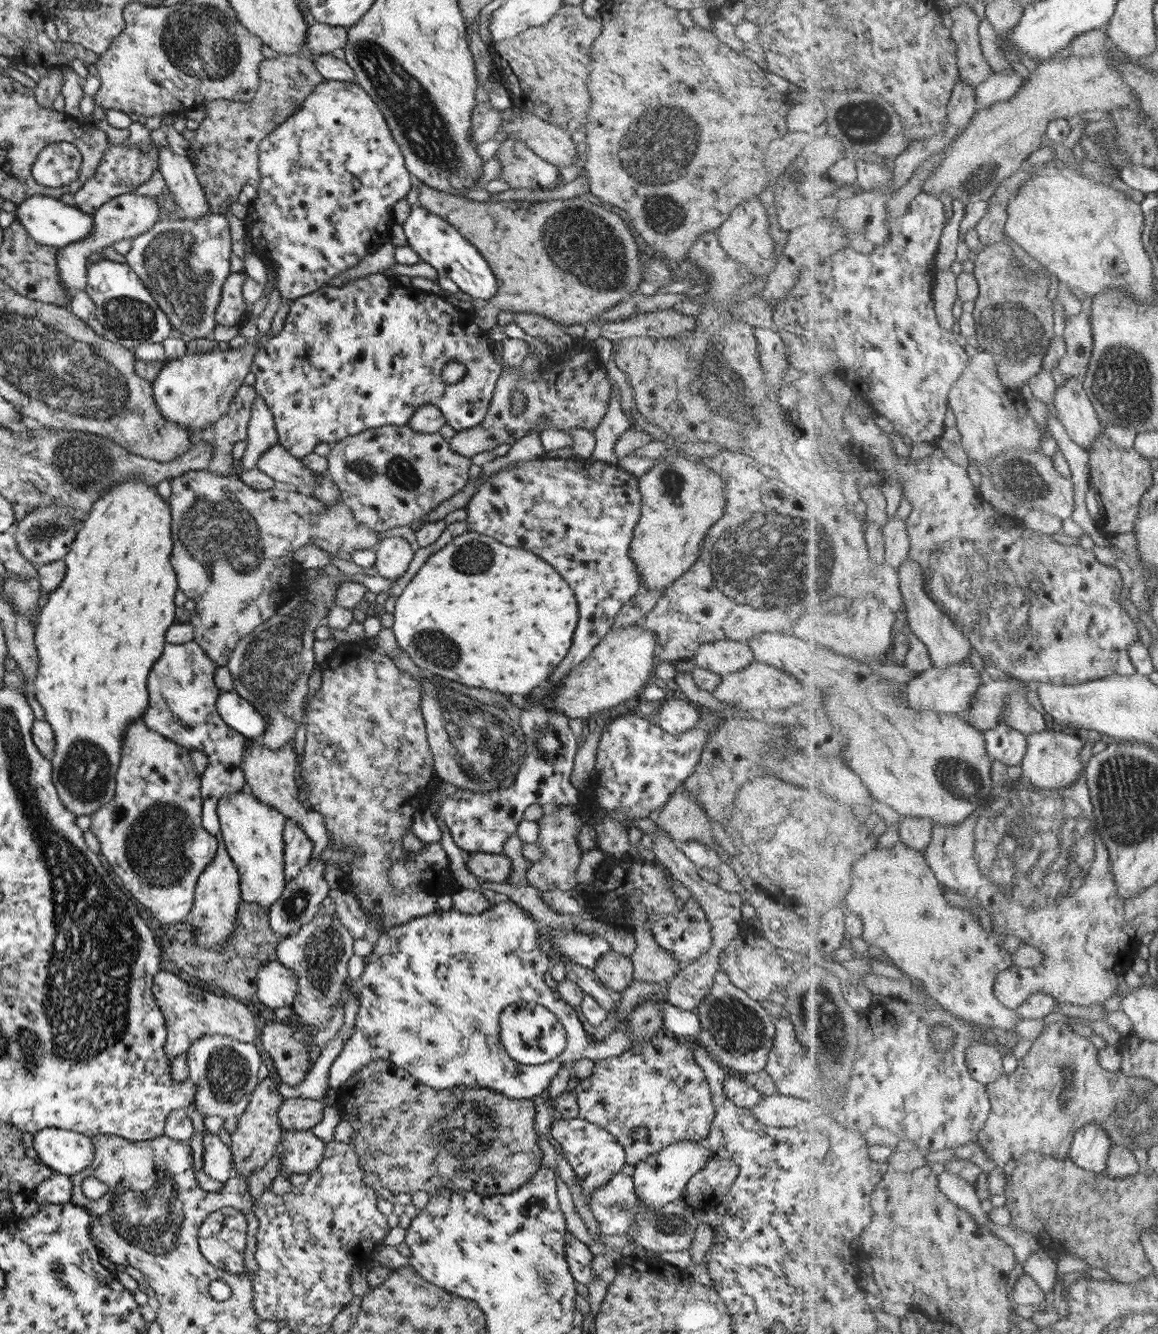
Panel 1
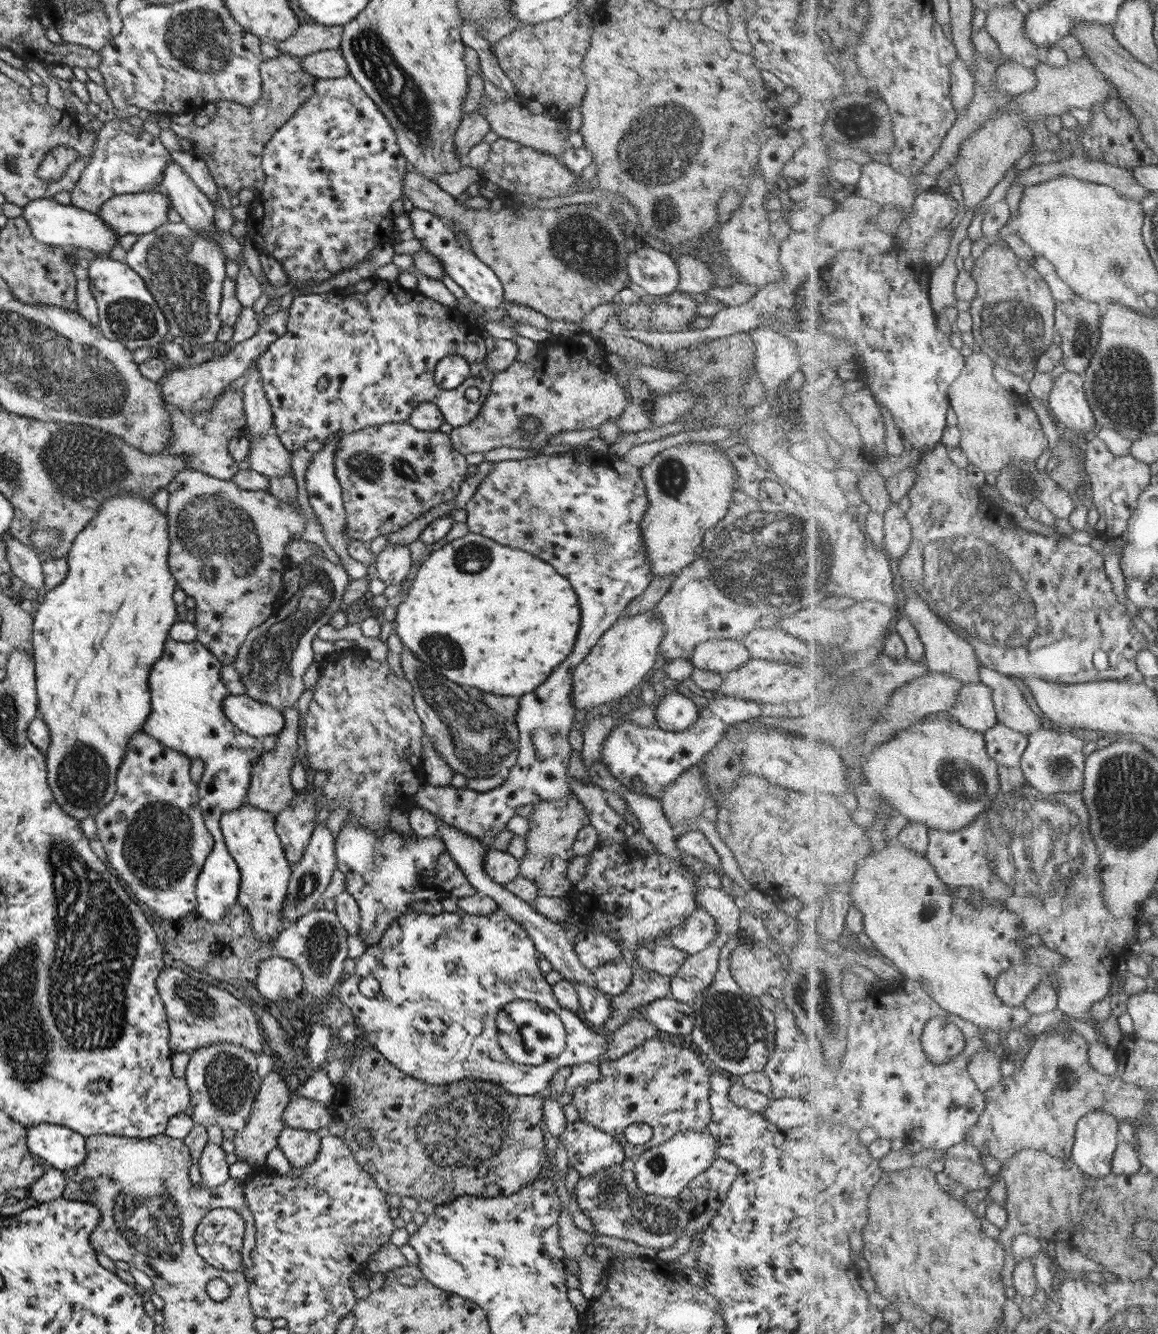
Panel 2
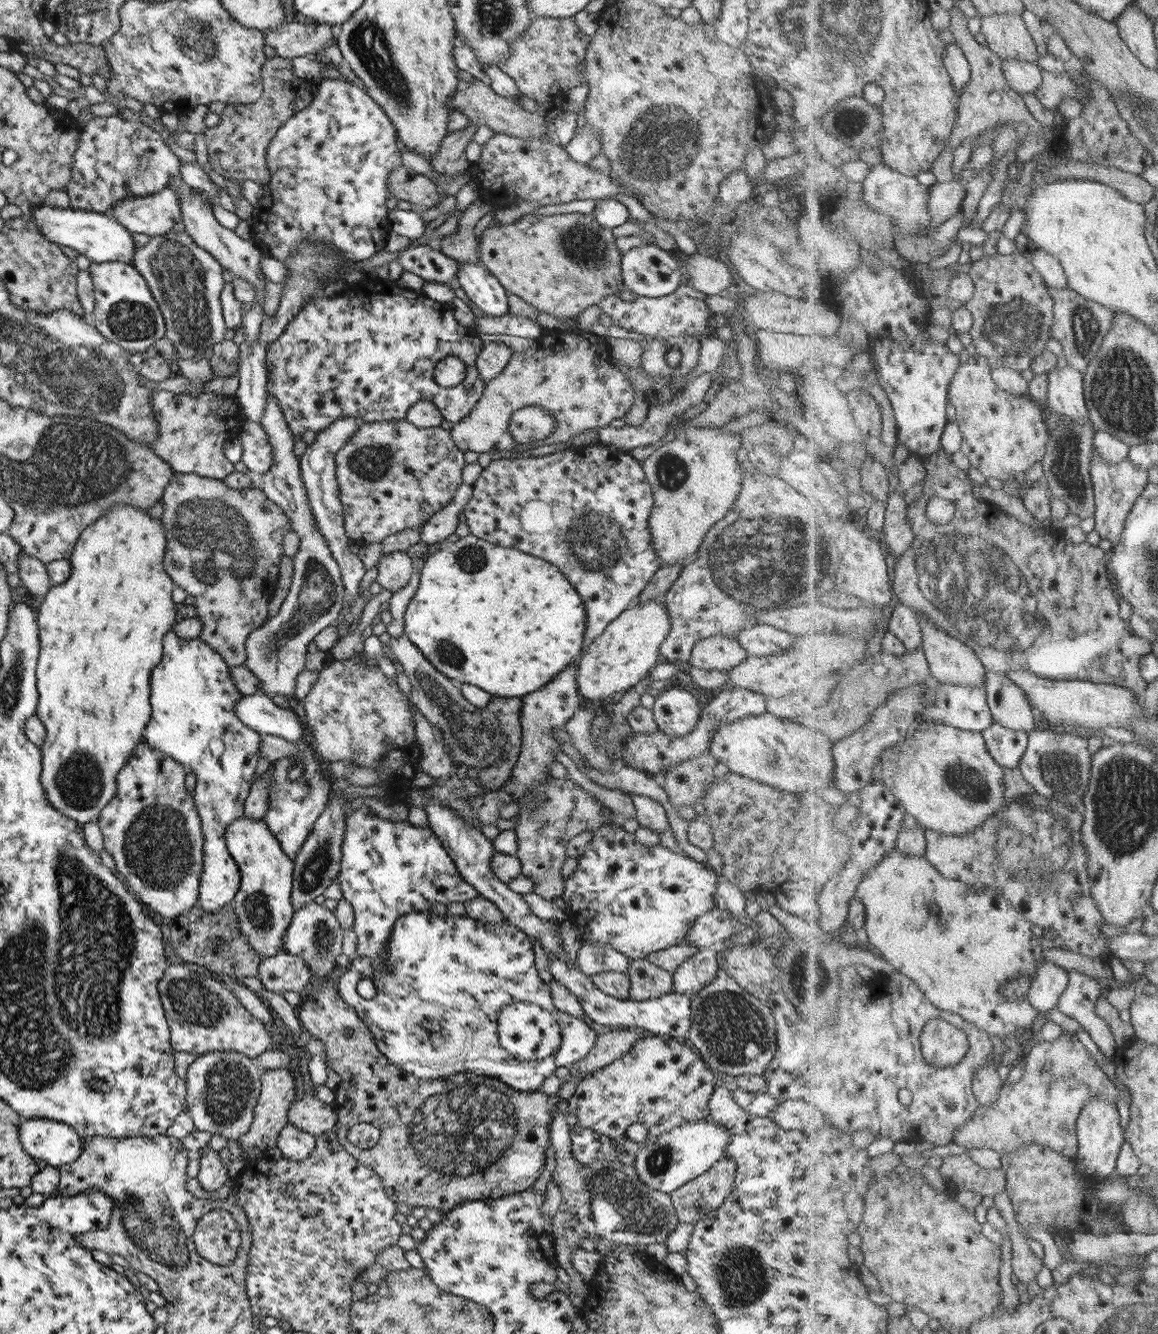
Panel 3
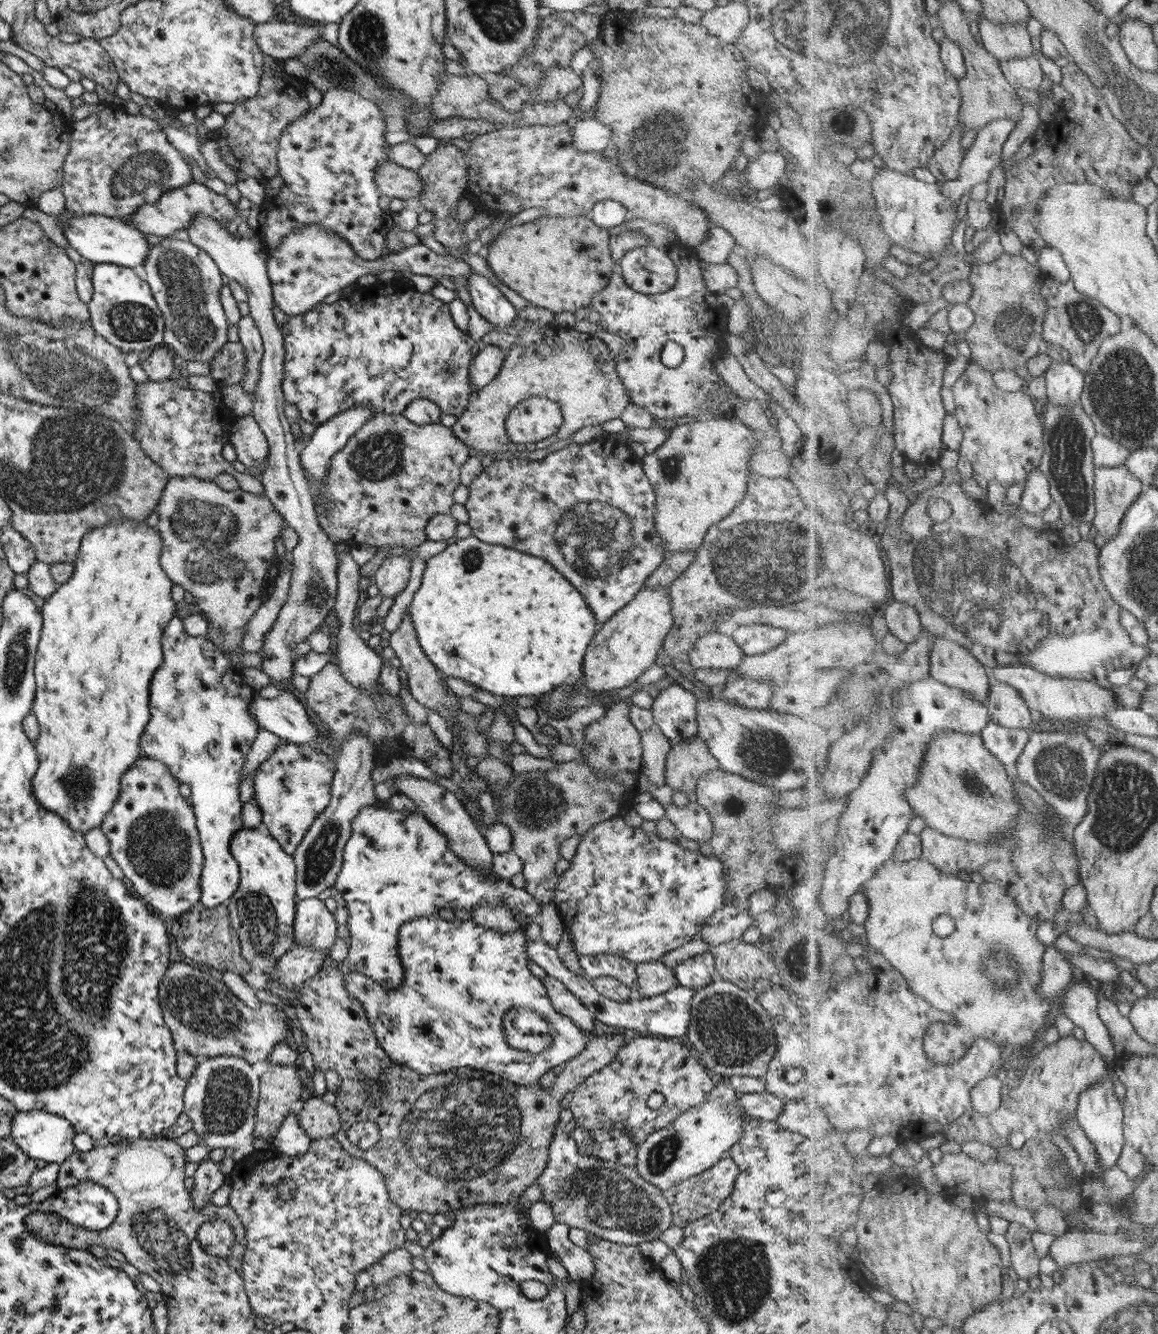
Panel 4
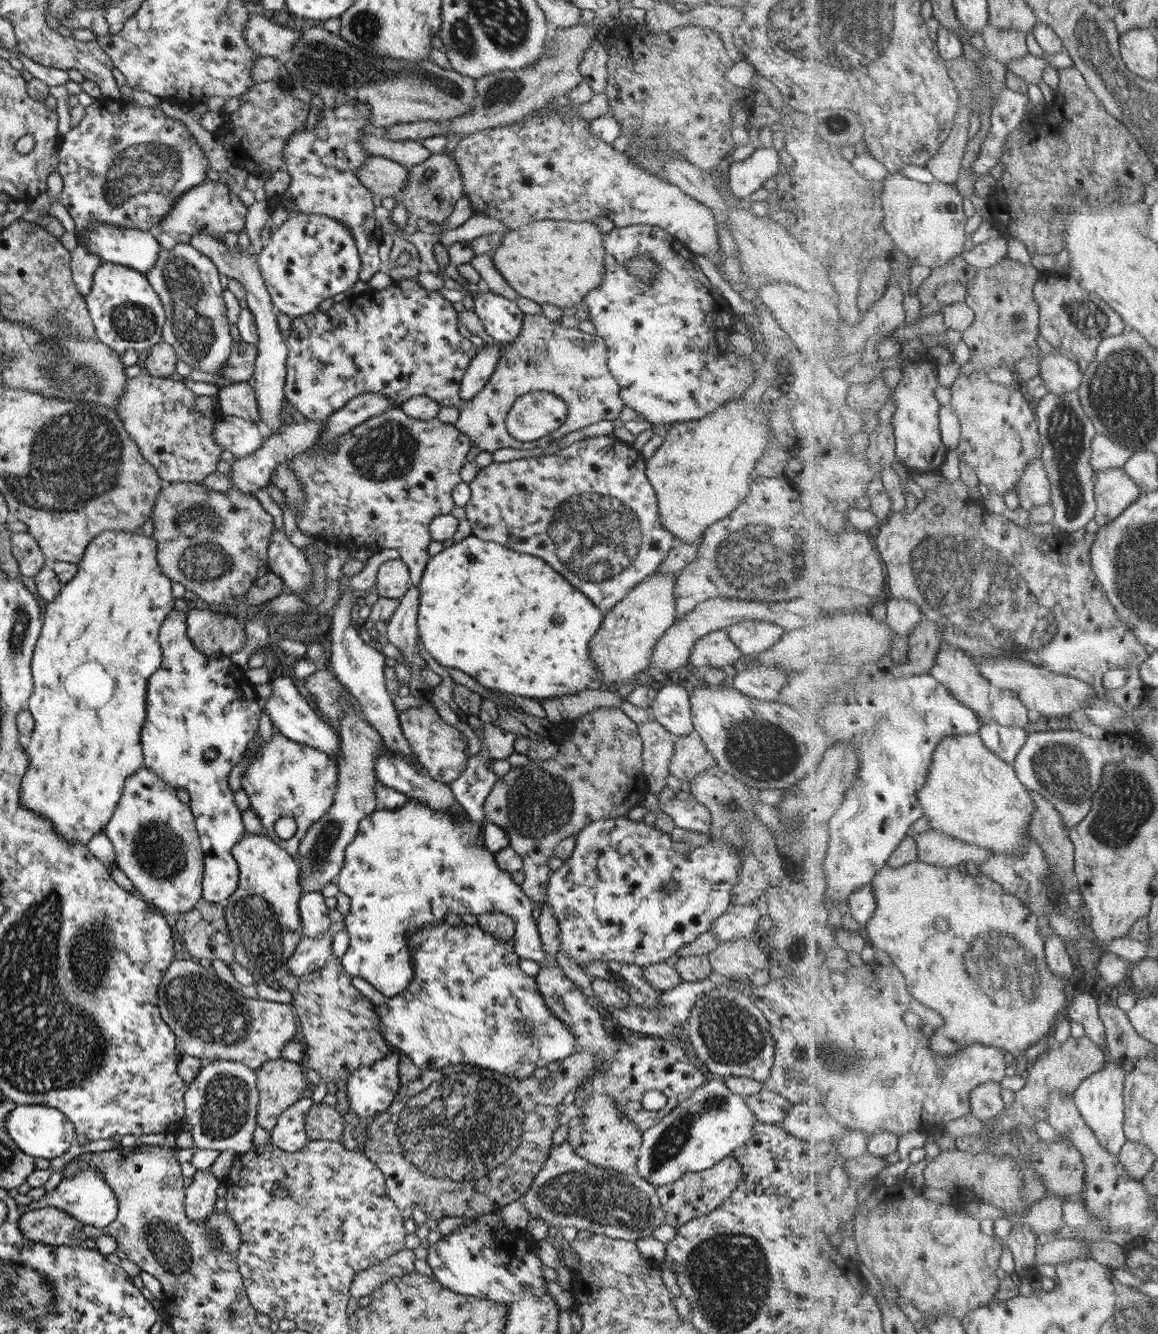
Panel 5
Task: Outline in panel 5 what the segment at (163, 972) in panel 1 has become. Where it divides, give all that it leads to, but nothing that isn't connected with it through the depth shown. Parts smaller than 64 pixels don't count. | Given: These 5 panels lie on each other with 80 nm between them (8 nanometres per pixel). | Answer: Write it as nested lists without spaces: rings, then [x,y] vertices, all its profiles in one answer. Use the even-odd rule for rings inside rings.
[[[175,959],[168,964],[156,990],[158,1011],[162,1021],[174,1034],[179,1055],[189,1055],[196,1061],[201,1058],[210,1061],[229,1059],[242,1062],[255,1071],[265,1061],[279,1058],[281,1048],[291,1040],[299,1027],[290,1005],[258,998],[255,984],[238,985],[240,992],[231,989],[232,984],[223,982],[212,971],[201,968],[195,960]]]

